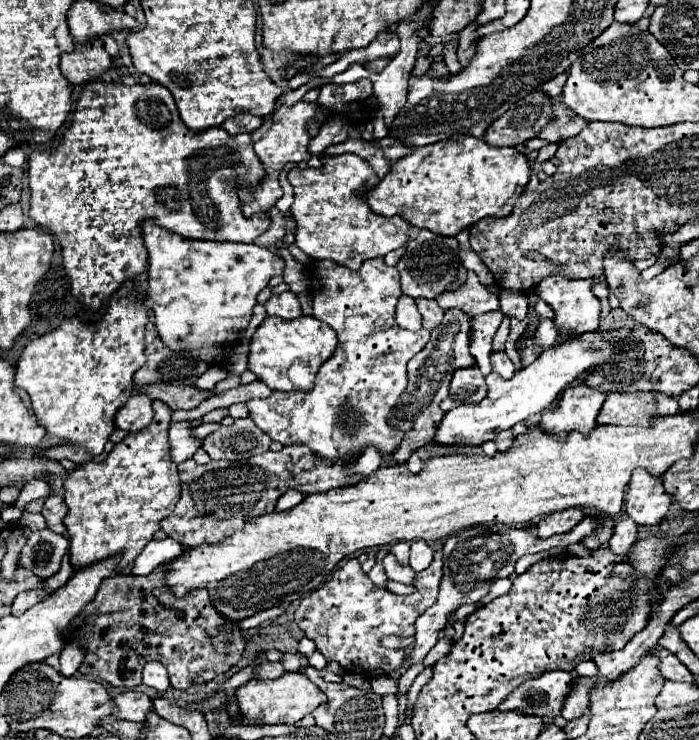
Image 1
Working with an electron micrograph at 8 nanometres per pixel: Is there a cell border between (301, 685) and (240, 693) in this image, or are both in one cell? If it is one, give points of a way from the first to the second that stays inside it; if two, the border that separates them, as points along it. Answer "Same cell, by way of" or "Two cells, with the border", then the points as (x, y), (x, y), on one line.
Same cell, by way of (267, 694)

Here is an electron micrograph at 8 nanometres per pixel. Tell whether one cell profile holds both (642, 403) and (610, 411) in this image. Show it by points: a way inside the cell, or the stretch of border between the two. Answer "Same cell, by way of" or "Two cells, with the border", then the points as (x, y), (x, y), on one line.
Same cell, by way of (626, 412)

